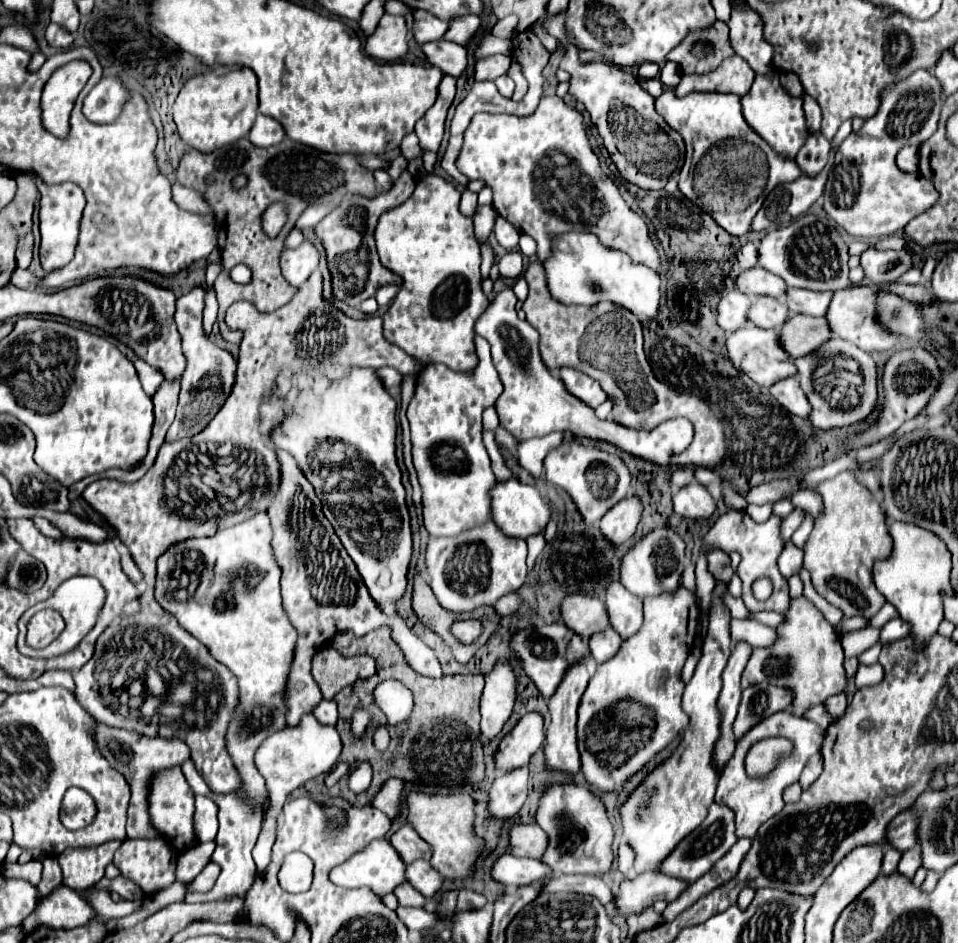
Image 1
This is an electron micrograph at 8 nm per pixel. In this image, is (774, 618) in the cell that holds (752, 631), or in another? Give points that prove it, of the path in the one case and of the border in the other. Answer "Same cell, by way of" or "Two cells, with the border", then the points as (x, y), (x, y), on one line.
Two cells, with the border (747, 619), (752, 619), (756, 622), (759, 622), (760, 624), (765, 624), (766, 626), (775, 628)

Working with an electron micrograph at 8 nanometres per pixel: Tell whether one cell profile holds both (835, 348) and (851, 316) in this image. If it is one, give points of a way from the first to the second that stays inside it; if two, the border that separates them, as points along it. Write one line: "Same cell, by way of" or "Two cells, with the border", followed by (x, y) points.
Two cells, with the border (832, 336), (851, 342), (853, 343), (853, 345), (856, 345), (858, 348), (861, 348), (861, 351), (871, 353), (873, 355)

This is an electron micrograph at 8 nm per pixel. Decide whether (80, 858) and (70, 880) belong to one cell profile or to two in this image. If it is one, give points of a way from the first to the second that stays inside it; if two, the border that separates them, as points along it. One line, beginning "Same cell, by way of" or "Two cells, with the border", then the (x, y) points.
Same cell, by way of (82, 871)

